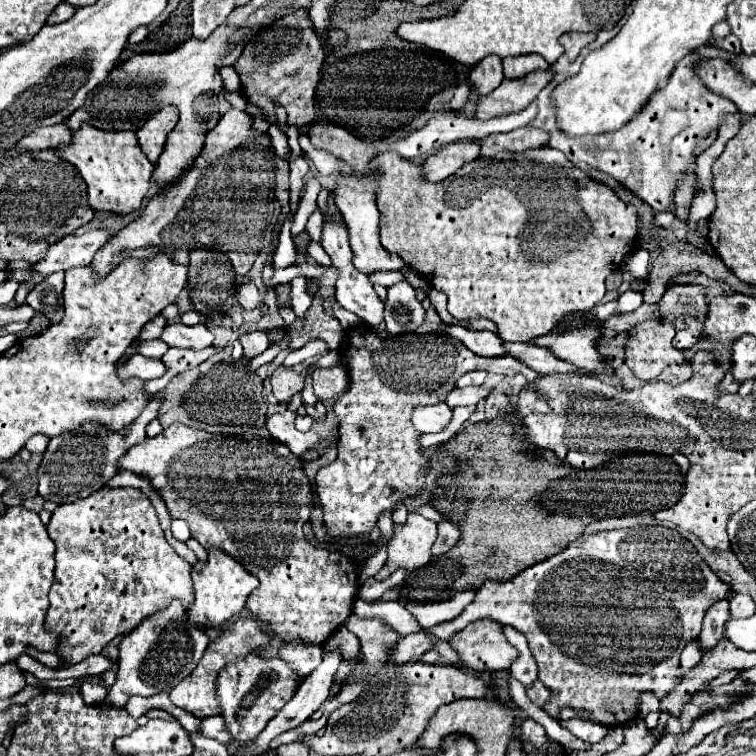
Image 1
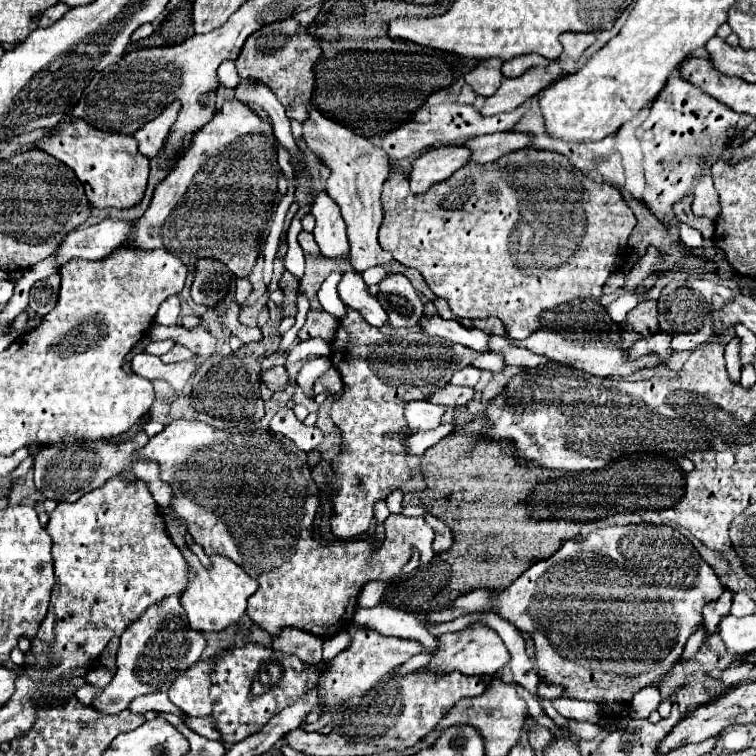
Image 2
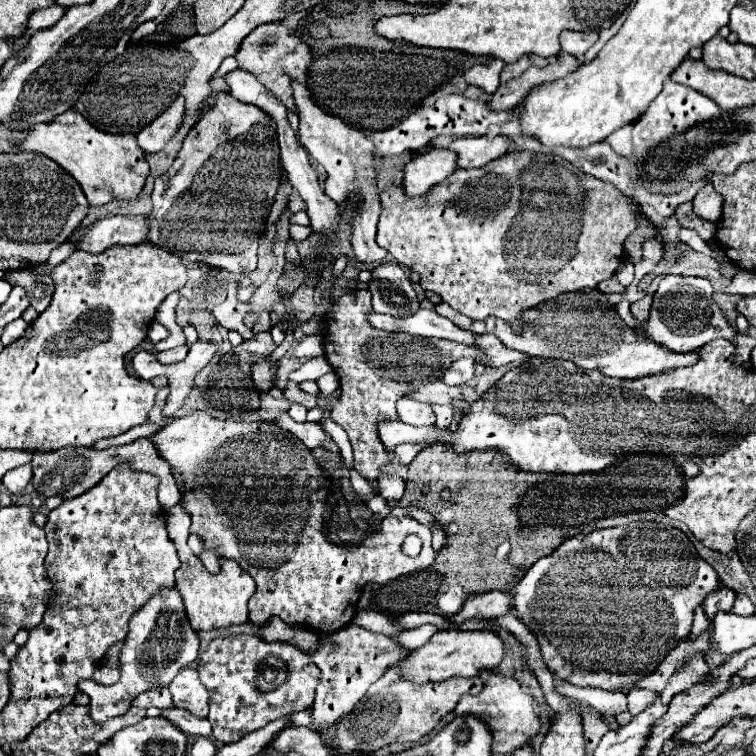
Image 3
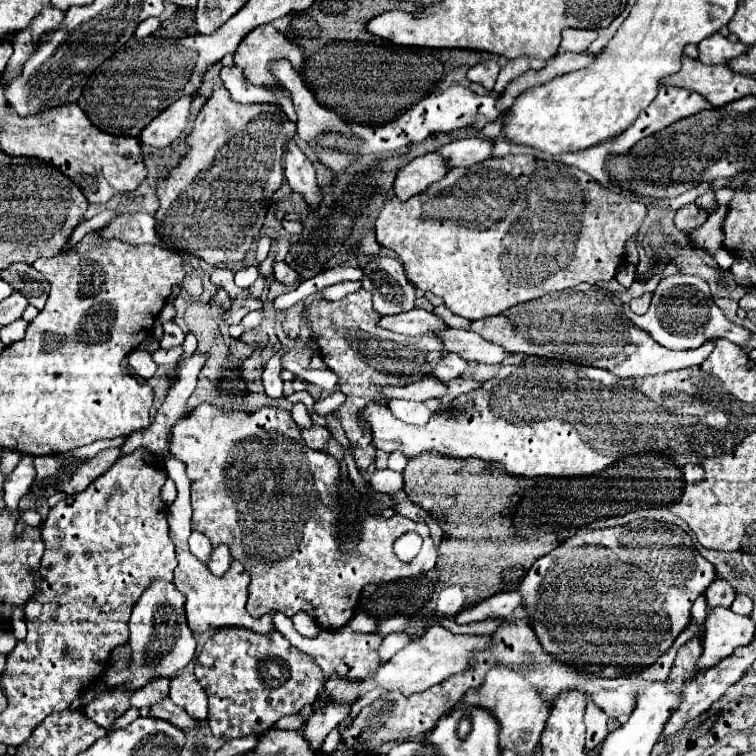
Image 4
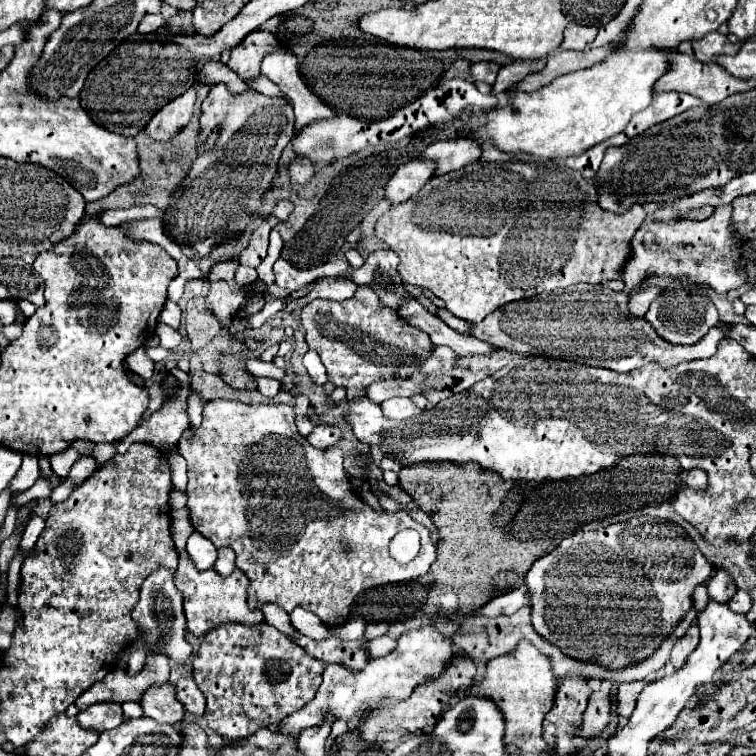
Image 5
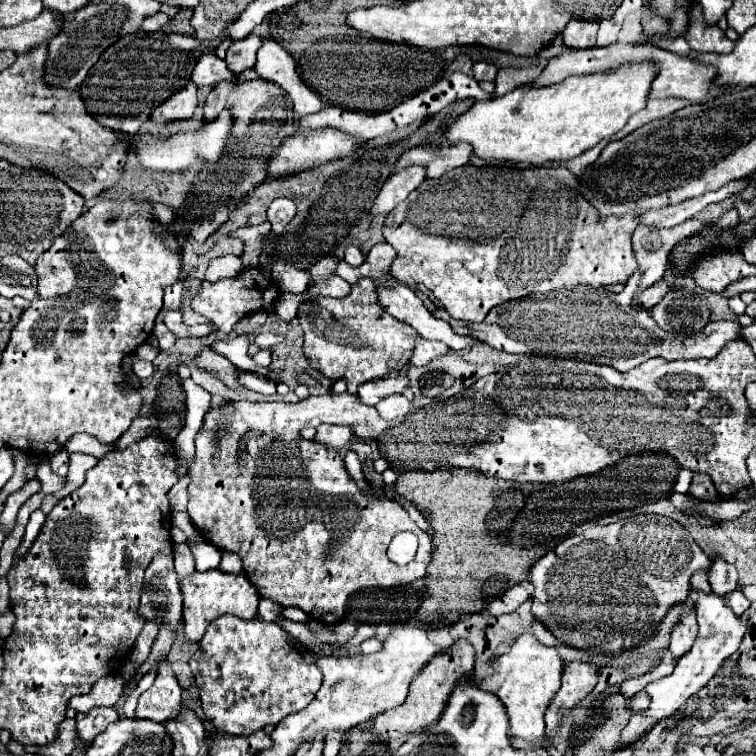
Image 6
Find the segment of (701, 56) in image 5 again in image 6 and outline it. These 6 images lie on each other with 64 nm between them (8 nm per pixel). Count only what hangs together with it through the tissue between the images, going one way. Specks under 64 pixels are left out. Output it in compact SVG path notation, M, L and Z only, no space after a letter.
M690 2L688 16L690 16L690 22L686 26L684 38L690 44L692 52L732 52L734 42L728 40L718 26L704 24L700 4Z

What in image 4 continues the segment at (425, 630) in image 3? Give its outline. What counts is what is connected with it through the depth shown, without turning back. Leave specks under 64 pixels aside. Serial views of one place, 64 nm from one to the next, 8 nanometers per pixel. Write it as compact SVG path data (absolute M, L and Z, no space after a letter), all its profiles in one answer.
M422 630L412 632L412 634L398 632L398 634L388 634L388 636L384 636L384 638L382 638L382 646L380 646L380 650L378 650L378 652L380 652L380 658L382 658L382 660L392 658L400 648L404 648L404 646L410 642L410 638L412 638L414 634L422 634Z

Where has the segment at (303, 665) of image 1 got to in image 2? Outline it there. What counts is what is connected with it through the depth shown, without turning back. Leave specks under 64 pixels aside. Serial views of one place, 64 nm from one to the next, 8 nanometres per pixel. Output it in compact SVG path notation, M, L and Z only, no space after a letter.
M286 628L282 634L272 638L272 646L282 652L296 654L300 660L308 660L314 664L322 662L322 642L318 636L300 632L296 628Z

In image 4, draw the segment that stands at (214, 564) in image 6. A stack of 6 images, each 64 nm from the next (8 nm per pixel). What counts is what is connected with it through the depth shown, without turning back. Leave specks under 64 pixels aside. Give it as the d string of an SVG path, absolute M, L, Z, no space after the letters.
M192 532L190 534L190 538L188 538L188 544L190 544L190 552L202 562L202 564L208 564L208 560L210 560L210 556L212 556L212 544L210 544L210 540L204 536L204 534L200 534L200 532Z

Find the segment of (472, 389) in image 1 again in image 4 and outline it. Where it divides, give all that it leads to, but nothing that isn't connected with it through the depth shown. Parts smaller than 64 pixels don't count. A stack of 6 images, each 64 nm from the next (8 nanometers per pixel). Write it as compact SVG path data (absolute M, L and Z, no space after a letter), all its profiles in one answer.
M426 378L414 384L406 384L406 386L386 386L380 388L380 394L388 400L392 398L408 398L408 400L416 400L416 402L424 402L428 398L438 398L440 394L444 394L446 388L442 386L442 382Z

